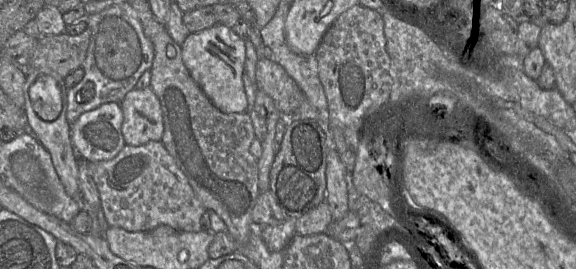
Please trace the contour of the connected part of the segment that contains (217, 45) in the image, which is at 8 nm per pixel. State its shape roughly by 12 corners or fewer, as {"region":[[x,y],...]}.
{"region":[[216,24],[181,55],[217,109],[248,113],[244,40]]}

